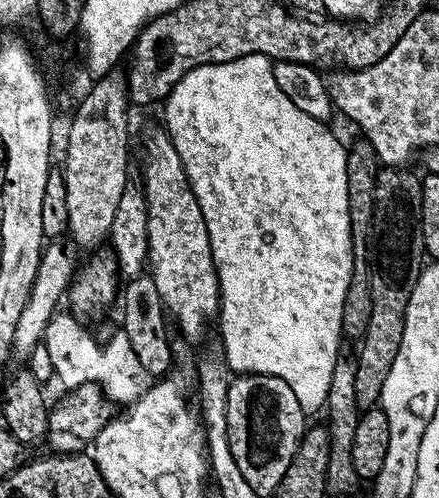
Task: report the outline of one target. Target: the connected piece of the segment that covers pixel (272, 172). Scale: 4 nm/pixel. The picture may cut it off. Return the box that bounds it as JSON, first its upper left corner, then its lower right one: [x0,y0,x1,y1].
[162,54,353,416]

